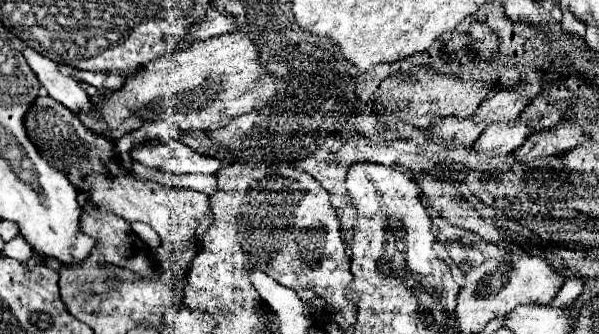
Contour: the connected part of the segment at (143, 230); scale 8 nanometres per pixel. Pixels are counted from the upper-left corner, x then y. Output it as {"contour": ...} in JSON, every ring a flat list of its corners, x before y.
{"contour":[[131,222,129,225,132,231,142,239,146,246,149,248,160,246,160,237,150,226,141,222]]}

